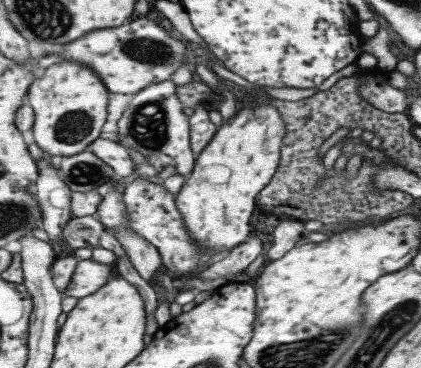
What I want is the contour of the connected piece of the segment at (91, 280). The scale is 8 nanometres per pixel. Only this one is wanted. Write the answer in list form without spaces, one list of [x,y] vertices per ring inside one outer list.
[[[79,259],[62,294],[77,299],[89,296],[100,289],[114,272],[112,264],[99,264],[91,259]]]

